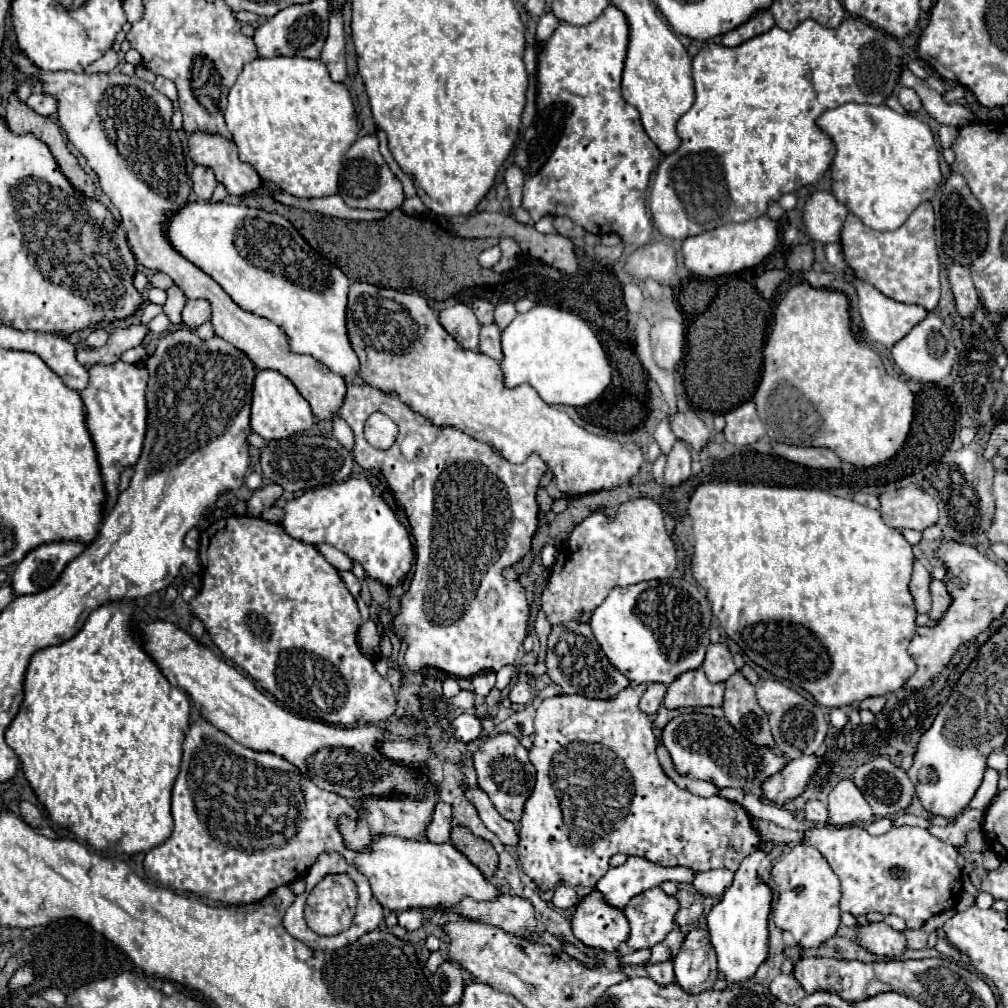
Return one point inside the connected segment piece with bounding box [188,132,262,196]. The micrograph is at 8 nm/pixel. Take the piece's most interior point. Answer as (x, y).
(214, 151)

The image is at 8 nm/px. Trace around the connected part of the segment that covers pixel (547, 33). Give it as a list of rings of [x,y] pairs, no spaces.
[[[552,12],[544,14],[544,16],[538,20],[538,26],[536,26],[536,40],[538,40],[538,42],[548,40],[548,38],[552,36],[554,28],[558,26],[558,22],[560,22],[560,20],[558,20]]]

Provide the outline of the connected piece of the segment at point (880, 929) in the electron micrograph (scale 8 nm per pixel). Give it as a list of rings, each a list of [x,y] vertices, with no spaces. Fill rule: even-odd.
[[[872,922],[866,926],[858,926],[858,938],[864,950],[884,956],[884,958],[898,958],[906,950],[906,940],[902,932],[896,932],[884,922]]]

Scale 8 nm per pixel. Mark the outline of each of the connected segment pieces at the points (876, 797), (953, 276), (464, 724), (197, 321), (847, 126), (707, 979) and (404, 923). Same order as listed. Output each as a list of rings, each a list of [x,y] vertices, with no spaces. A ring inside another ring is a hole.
[[[886,756],[862,764],[854,772],[854,784],[864,794],[872,812],[880,818],[896,816],[906,810],[916,796],[916,786],[906,772],[894,766]]]
[[[952,264],[948,268],[948,280],[950,280],[952,294],[956,298],[958,314],[964,316],[964,318],[970,318],[972,312],[976,310],[976,306],[978,306],[978,294],[976,294],[976,288],[972,284],[970,270],[966,266]]]
[[[468,712],[456,716],[450,724],[454,730],[454,738],[464,744],[468,744],[470,740],[476,740],[482,732],[482,722],[474,714],[468,714]]]
[[[188,300],[182,310],[182,322],[190,330],[196,330],[200,324],[210,320],[210,304],[206,300]]]
[[[848,102],[838,108],[826,110],[816,126],[834,142],[836,154],[830,164],[832,172],[832,194],[838,202],[848,206],[852,214],[856,214],[866,226],[874,230],[896,230],[906,222],[906,218],[914,212],[914,208],[930,200],[942,180],[938,150],[934,142],[934,134],[930,126],[910,114],[898,114],[888,106],[872,106],[872,104],[856,104]]]
[[[692,930],[686,934],[678,956],[674,958],[676,984],[688,994],[710,990],[718,980],[716,954],[706,930]]]
[[[410,908],[410,910],[404,910],[404,912],[398,912],[398,926],[406,928],[406,930],[418,930],[420,924],[422,924],[420,910]]]

